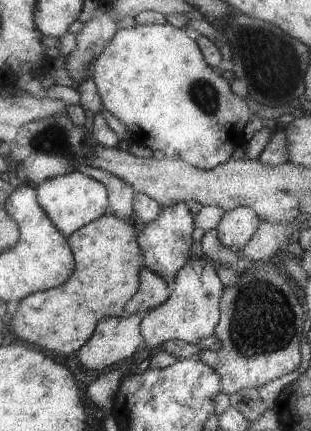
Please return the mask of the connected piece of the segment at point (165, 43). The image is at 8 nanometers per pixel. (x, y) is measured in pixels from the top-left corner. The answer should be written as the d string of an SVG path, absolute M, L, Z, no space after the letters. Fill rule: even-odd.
M166 23L151 25L137 24L132 28L120 29L108 46L106 46L102 55L96 60L91 76L101 97L103 108L126 126L126 129L130 132L131 143L149 148L155 155L182 160L196 166L198 169L211 170L216 169L220 164L230 160L236 147L247 145L246 138L244 138L244 128L246 128L246 124L253 118L252 110L250 110L248 102L246 102L244 98L240 98L238 94L234 94L230 82L228 82L226 78L222 78L221 74L218 74L218 72L206 62L197 40L192 40L184 28L177 28L174 24Z

